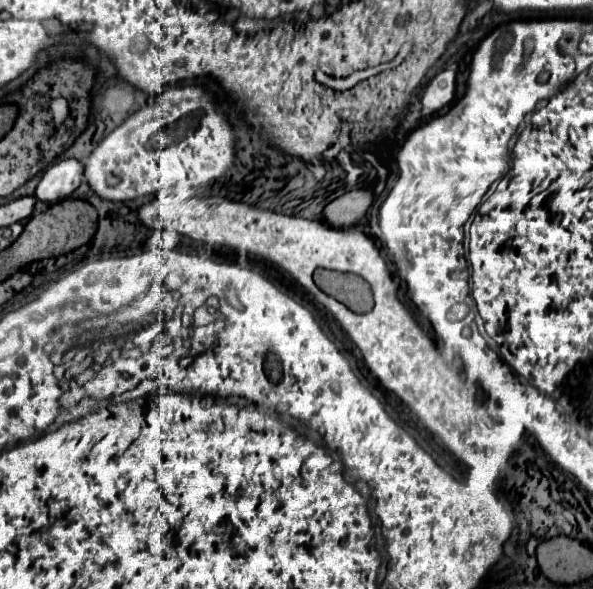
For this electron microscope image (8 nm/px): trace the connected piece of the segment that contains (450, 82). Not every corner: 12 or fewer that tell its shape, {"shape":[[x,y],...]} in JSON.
{"shape":[[445,69],[430,81],[422,105],[438,111],[455,94],[456,71]]}

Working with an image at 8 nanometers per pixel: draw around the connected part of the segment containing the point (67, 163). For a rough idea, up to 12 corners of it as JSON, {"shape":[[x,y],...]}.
{"shape":[[60,159],[44,171],[38,201],[68,199],[82,183],[82,163]]}

